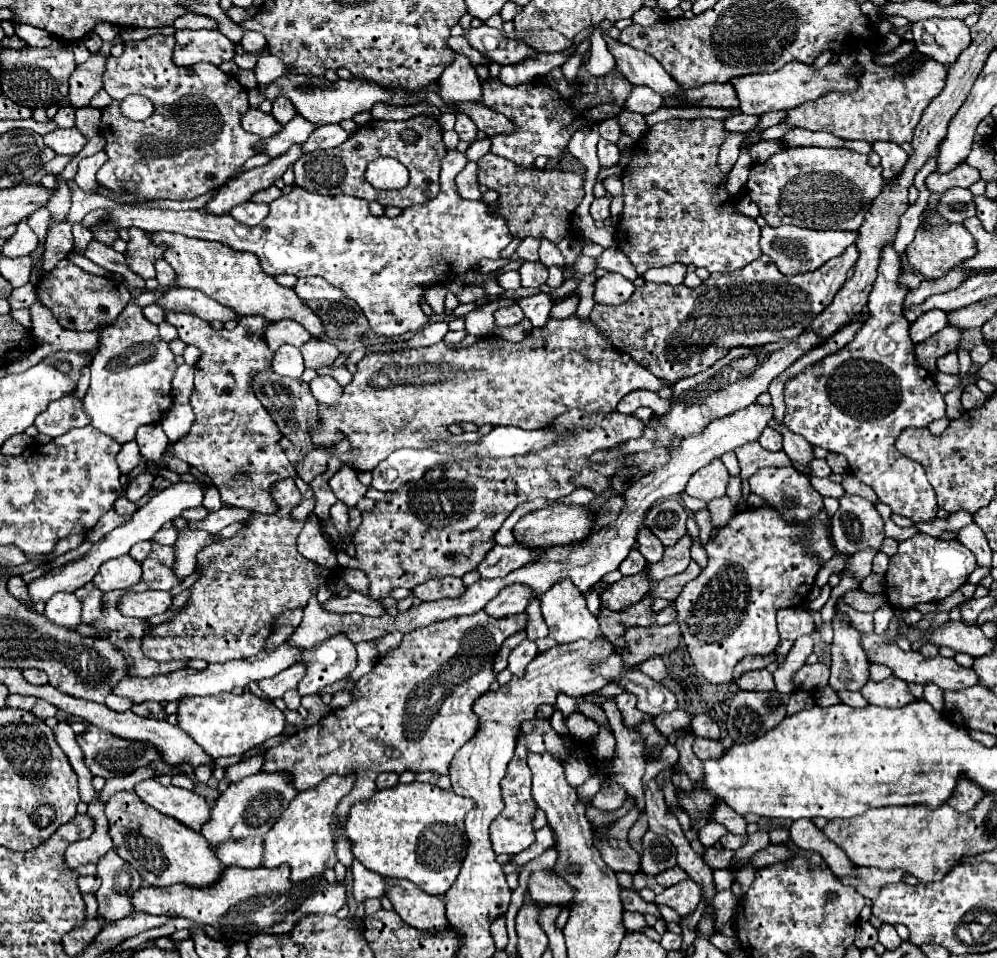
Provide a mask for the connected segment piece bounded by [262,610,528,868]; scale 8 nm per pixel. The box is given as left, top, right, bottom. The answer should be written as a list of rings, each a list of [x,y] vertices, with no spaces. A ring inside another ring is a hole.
[[[478,610],[478,612],[470,614],[470,616],[452,616],[452,618],[448,618],[448,620],[440,620],[440,622],[436,622],[436,624],[430,624],[430,626],[418,628],[418,630],[414,630],[414,632],[408,632],[408,634],[404,634],[404,638],[402,638],[402,642],[400,642],[398,648],[390,650],[384,658],[380,656],[380,658],[376,660],[374,668],[356,682],[356,688],[354,688],[354,692],[352,692],[352,702],[350,702],[346,708],[330,710],[330,714],[326,714],[326,716],[324,716],[320,722],[316,722],[314,726],[310,726],[310,728],[306,728],[306,730],[300,730],[300,732],[296,732],[296,734],[292,734],[292,736],[286,736],[282,744],[266,750],[266,760],[264,760],[264,764],[262,764],[262,770],[264,770],[264,772],[284,772],[284,774],[288,774],[288,776],[292,778],[292,786],[294,786],[298,792],[316,786],[316,782],[324,780],[324,778],[330,776],[330,774],[338,774],[338,776],[356,774],[354,790],[350,792],[350,796],[346,796],[346,798],[342,800],[342,804],[340,804],[340,808],[338,808],[338,812],[336,812],[336,826],[338,826],[338,828],[336,828],[336,856],[338,856],[338,860],[340,860],[346,868],[348,868],[348,866],[352,864],[352,860],[354,860],[354,858],[352,858],[352,852],[350,852],[350,848],[348,848],[346,836],[344,836],[344,820],[348,818],[350,806],[356,804],[356,802],[360,802],[360,800],[368,800],[368,798],[374,794],[374,780],[376,780],[376,776],[382,774],[382,772],[402,774],[402,772],[406,772],[406,770],[410,770],[410,772],[426,772],[426,770],[430,770],[430,772],[438,772],[438,774],[448,774],[452,756],[458,752],[458,748],[462,748],[462,746],[472,738],[472,732],[476,732],[476,716],[474,716],[474,712],[472,712],[472,700],[476,700],[476,696],[480,696],[480,692],[488,692],[490,684],[496,680],[496,676],[492,674],[492,660],[496,658],[496,652],[500,650],[500,644],[502,644],[508,636],[512,636],[512,634],[516,634],[516,632],[520,632],[520,630],[526,630],[526,622],[528,622],[528,614],[526,614],[526,612],[522,612],[522,614],[512,614],[512,616],[504,616],[504,618],[494,618],[494,616],[486,614],[484,610]]]

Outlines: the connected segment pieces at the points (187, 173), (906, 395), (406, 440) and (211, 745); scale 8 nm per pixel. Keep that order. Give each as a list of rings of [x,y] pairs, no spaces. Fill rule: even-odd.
[[[156,34],[156,36],[150,36],[146,40],[138,40],[138,42],[126,42],[124,44],[124,54],[120,58],[114,58],[114,56],[108,56],[106,60],[106,70],[104,70],[104,90],[112,96],[112,104],[108,104],[106,108],[102,108],[102,124],[100,124],[100,136],[106,138],[106,154],[108,154],[108,162],[98,170],[98,184],[104,186],[104,188],[112,188],[112,190],[130,190],[130,192],[136,192],[136,196],[140,198],[146,198],[146,200],[186,200],[186,198],[196,198],[196,196],[202,196],[206,194],[208,190],[214,190],[218,186],[222,186],[232,174],[236,174],[240,170],[240,166],[256,154],[256,146],[260,144],[260,138],[258,136],[252,136],[250,132],[244,132],[240,128],[240,116],[250,108],[248,106],[248,92],[238,84],[236,76],[234,74],[224,74],[220,68],[212,66],[212,64],[206,64],[206,62],[200,62],[200,64],[194,64],[194,66],[176,66],[172,64],[172,48],[176,45],[174,36],[162,36],[162,34]],[[128,94],[142,94],[146,98],[150,98],[154,102],[154,114],[144,120],[144,122],[132,122],[128,118],[122,116],[120,112],[120,102],[128,96]]]
[[[884,244],[880,252],[880,266],[878,266],[878,278],[874,282],[874,288],[870,292],[868,310],[870,320],[864,322],[864,326],[856,332],[854,340],[848,342],[838,352],[818,360],[812,366],[806,366],[800,374],[790,378],[784,384],[784,398],[786,398],[786,414],[784,424],[804,436],[812,446],[822,446],[828,452],[838,452],[846,456],[850,470],[858,480],[868,484],[880,502],[888,504],[894,514],[910,518],[914,524],[928,522],[936,516],[936,496],[932,492],[932,486],[926,480],[926,472],[920,464],[900,454],[894,446],[900,432],[908,426],[924,428],[932,420],[942,418],[946,414],[944,396],[938,392],[936,382],[930,372],[916,366],[914,358],[914,344],[908,336],[908,322],[902,316],[904,298],[910,292],[908,286],[902,284],[902,268],[900,268],[900,256],[894,250],[894,244]]]
[[[570,316],[570,318],[564,318],[564,320],[550,318],[548,324],[546,324],[546,328],[532,330],[518,344],[506,342],[506,340],[502,340],[498,336],[486,336],[486,338],[480,338],[472,346],[438,342],[438,344],[426,346],[426,348],[412,348],[412,346],[406,346],[404,342],[400,342],[394,350],[366,352],[366,356],[356,364],[356,372],[352,376],[352,382],[344,386],[342,398],[336,404],[332,404],[332,406],[326,406],[326,404],[320,404],[318,402],[318,422],[314,426],[310,426],[310,436],[312,436],[314,446],[336,446],[340,440],[346,438],[350,442],[350,448],[358,448],[360,450],[360,454],[352,462],[352,468],[356,472],[366,472],[366,470],[374,470],[388,454],[392,454],[398,448],[424,448],[424,442],[428,442],[428,440],[446,440],[450,434],[440,434],[440,432],[446,432],[448,426],[452,426],[452,424],[474,422],[476,426],[482,426],[482,424],[500,426],[502,424],[502,426],[520,426],[522,430],[538,430],[538,428],[548,426],[548,422],[552,418],[556,418],[558,414],[564,414],[564,412],[568,412],[572,408],[580,408],[580,410],[586,410],[586,412],[604,412],[604,414],[608,414],[608,412],[616,410],[616,404],[628,392],[634,392],[634,390],[652,390],[652,392],[658,392],[664,386],[666,384],[660,378],[656,378],[644,366],[636,364],[630,356],[624,356],[622,352],[616,352],[612,348],[612,344],[608,344],[608,340],[604,340],[604,336],[600,336],[600,332],[596,332],[596,328],[592,328],[592,322],[590,320],[588,322],[582,322],[582,320],[578,320],[578,316]]]
[[[252,692],[236,694],[214,694],[214,696],[190,696],[180,700],[178,724],[204,748],[212,758],[220,756],[242,756],[250,748],[266,742],[268,738],[284,732],[284,714],[274,704],[256,698]]]

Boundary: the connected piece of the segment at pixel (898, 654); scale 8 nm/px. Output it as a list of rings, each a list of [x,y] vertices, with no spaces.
[[[864,634],[862,636],[862,648],[868,656],[868,662],[870,664],[882,664],[882,666],[888,666],[892,670],[892,674],[904,682],[918,682],[922,686],[926,686],[928,682],[936,684],[938,688],[942,688],[944,692],[948,690],[962,690],[962,688],[970,688],[974,684],[978,684],[978,676],[976,672],[970,668],[964,668],[960,664],[956,664],[954,658],[944,658],[940,654],[936,654],[934,658],[926,658],[924,654],[920,652],[902,652],[896,644],[888,644],[884,640],[884,636],[878,636],[878,634]]]

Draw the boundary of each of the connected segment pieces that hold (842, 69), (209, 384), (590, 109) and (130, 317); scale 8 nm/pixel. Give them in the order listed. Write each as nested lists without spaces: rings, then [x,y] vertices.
[[[840,54],[838,64],[826,64],[820,70],[814,70],[808,64],[786,64],[776,72],[770,74],[748,74],[748,76],[734,76],[730,84],[738,96],[738,109],[742,114],[756,114],[762,116],[774,110],[790,110],[808,100],[818,100],[828,92],[852,92],[858,88],[858,78],[850,76],[852,66],[856,64],[854,54]]]
[[[164,312],[166,322],[174,324],[180,340],[194,344],[202,350],[202,358],[196,364],[194,392],[190,406],[196,414],[190,434],[180,438],[172,448],[172,454],[192,468],[208,474],[214,486],[220,490],[222,502],[254,512],[276,512],[276,504],[270,498],[270,488],[276,480],[294,478],[302,496],[312,496],[312,488],[300,480],[284,448],[280,446],[280,432],[272,416],[256,400],[250,376],[252,372],[270,368],[274,352],[264,342],[264,332],[270,320],[262,316],[244,316],[234,330],[214,330],[208,322],[188,312]]]
[[[588,52],[582,54],[582,66],[574,82],[564,78],[560,66],[538,80],[518,86],[506,86],[504,82],[500,82],[498,76],[488,76],[488,80],[480,80],[482,104],[504,114],[514,124],[514,130],[510,134],[496,134],[490,138],[490,152],[528,168],[534,164],[536,156],[556,158],[564,154],[568,148],[568,140],[582,126],[600,124],[606,118],[618,116],[624,110],[626,98],[634,86],[618,70],[612,70],[604,76],[592,76],[584,68],[588,56]]]
[[[132,292],[132,298],[116,318],[116,324],[102,330],[100,346],[90,366],[90,388],[84,396],[84,408],[92,418],[92,426],[114,436],[120,444],[134,440],[140,426],[158,422],[172,406],[170,394],[176,372],[174,354],[160,338],[158,326],[144,318],[142,308],[134,300],[136,294]]]

